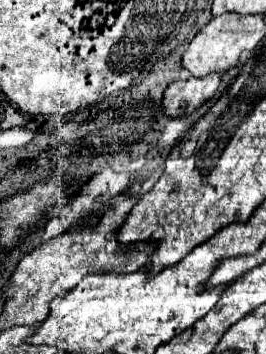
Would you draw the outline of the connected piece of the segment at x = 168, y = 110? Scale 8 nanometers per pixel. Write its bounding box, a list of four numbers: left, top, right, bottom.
[161,73,221,117]

